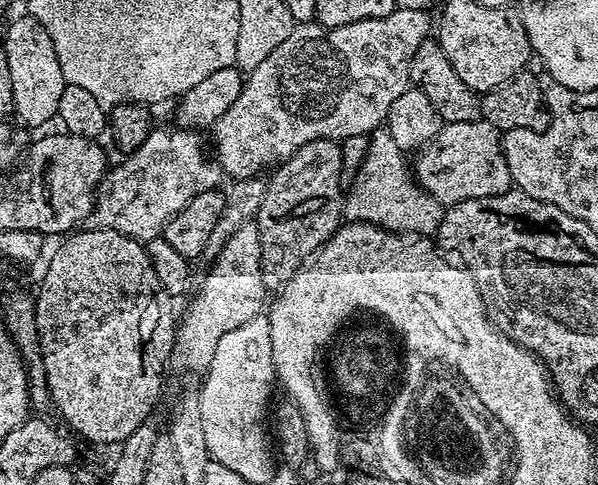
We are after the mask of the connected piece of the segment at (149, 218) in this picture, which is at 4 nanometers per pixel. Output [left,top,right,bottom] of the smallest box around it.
[91,128,222,242]

